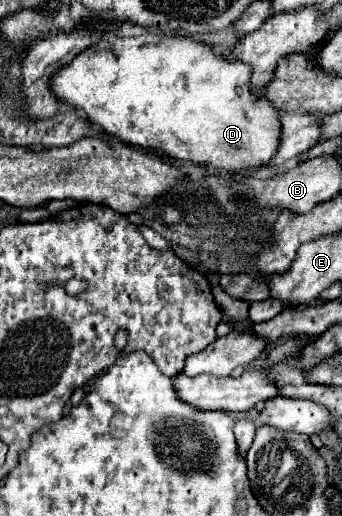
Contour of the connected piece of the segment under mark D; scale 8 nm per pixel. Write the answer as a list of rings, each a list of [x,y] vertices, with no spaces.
[[[140,34],[130,38],[104,36],[98,44],[76,54],[66,68],[58,68],[48,84],[56,100],[86,112],[92,124],[124,144],[144,150],[162,150],[170,158],[194,164],[212,164],[218,172],[238,172],[264,166],[278,148],[280,136],[278,110],[268,104],[264,96],[256,98],[250,94],[248,80],[248,64],[226,62],[222,56],[214,56],[202,42],[180,36]]]

